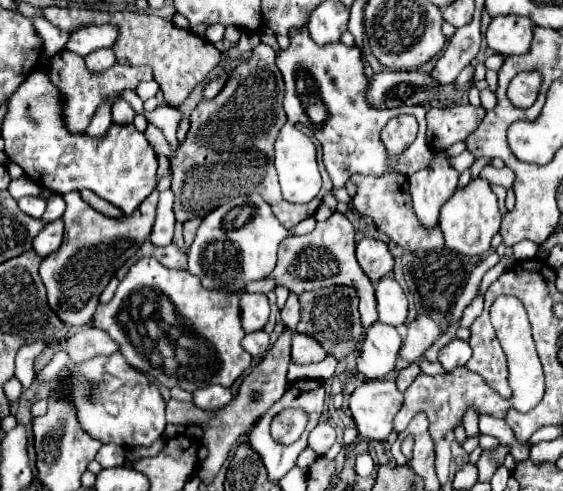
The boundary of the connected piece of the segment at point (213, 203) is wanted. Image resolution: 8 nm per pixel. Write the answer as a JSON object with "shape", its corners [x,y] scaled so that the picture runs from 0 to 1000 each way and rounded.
{"shape":[[[460,88],[446,104],[446,116],[410,145],[400,181],[382,202],[361,206],[343,222],[339,263],[304,324],[304,389],[311,393],[307,426],[318,454],[343,442],[361,446],[378,426],[428,393],[460,393],[481,418],[488,442],[506,466],[520,466],[560,434],[574,397],[591,385],[577,344],[570,344],[574,385],[549,418],[520,418],[506,409],[492,373],[485,291],[510,246],[499,202],[503,161],[488,136],[488,104],[485,96]]]}

